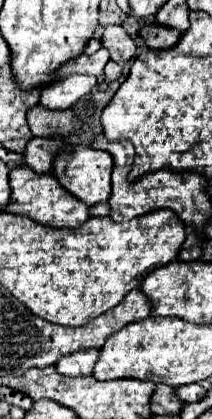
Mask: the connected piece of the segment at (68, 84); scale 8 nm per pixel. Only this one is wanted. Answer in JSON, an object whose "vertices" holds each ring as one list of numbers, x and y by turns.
{"vertices":[[69,75,63,81,55,81,43,87,41,105,47,109,69,109,95,87,97,79,93,75]]}

